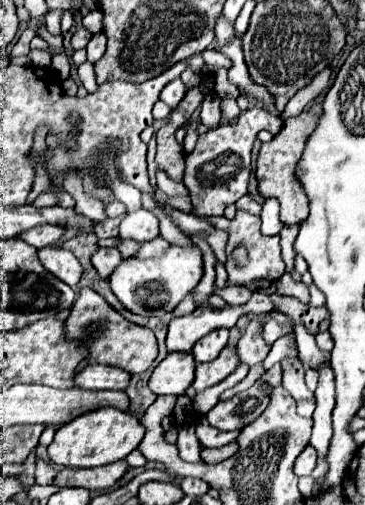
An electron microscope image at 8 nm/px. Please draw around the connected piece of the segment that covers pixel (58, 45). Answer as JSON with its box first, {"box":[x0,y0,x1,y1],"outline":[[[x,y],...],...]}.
{"box":[37,24,63,52],"outline":[[[43,24],[39,26],[37,34],[39,34],[39,36],[43,36],[43,38],[47,40],[49,48],[51,48],[53,52],[63,52],[63,38],[61,38],[61,36],[51,36],[51,34],[45,30],[45,26],[43,26]]]}

